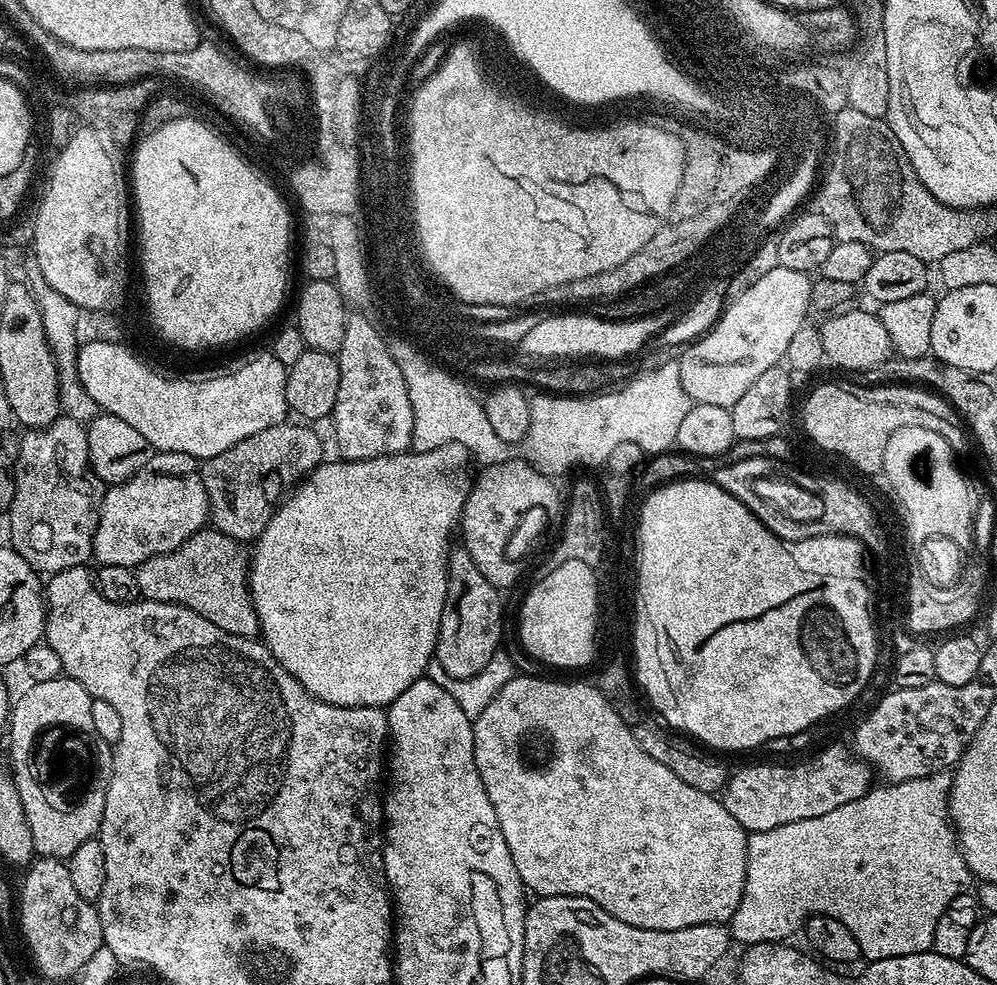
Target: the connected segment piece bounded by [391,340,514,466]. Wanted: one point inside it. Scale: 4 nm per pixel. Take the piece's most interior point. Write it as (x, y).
(443, 412)

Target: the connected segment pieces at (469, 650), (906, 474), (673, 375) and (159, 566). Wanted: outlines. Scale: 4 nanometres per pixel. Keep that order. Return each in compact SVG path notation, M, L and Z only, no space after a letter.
M462 546L448 553L448 589L446 606L436 639L435 663L446 670L449 681L465 680L478 674L486 662L497 659L500 639L504 636L504 612L500 609L501 593L474 566L474 558Z
M904 422L900 430L890 434L890 442L886 442L882 476L888 479L889 486L896 491L901 506L905 508L904 520L915 530L916 536L926 536L931 540L940 537L952 540L955 545L968 546L973 543L972 528L978 498L975 497L972 480L964 477L964 472L956 465L955 459L957 457L952 451L951 443L943 440L934 430L926 430L922 426L908 426Z
M679 363L660 364L636 376L617 392L604 390L601 396L536 394L530 400L530 426L522 441L523 459L546 477L557 478L583 464L603 465L610 450L622 442L636 442L646 454L667 452L676 443L678 426L694 401L682 390Z
M205 526L173 552L150 558L135 568L138 590L145 600L180 604L202 618L214 622L226 634L255 637L260 623L248 589L250 552L241 541Z

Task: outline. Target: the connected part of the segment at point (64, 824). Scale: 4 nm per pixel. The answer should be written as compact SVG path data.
M59 678L48 682L32 682L27 686L29 688L17 700L15 697L14 703L10 708L10 727L6 733L6 739L8 739L8 758L12 762L10 775L18 786L18 796L22 798L22 806L26 810L26 818L30 822L30 834L34 838L34 846L37 853L41 857L67 858L74 854L74 850L78 850L78 846L82 846L82 842L93 839L100 831L102 810L106 806L106 786L110 782L110 774L112 773L112 754L114 748L113 745L107 744L102 738L98 738L98 734L94 731L94 721L90 715L90 706L92 705L93 698L77 680Z

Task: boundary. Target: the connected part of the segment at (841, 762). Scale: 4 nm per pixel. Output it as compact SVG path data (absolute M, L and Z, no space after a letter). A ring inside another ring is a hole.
M832 744L805 764L752 764L733 771L727 777L722 799L726 810L751 834L786 826L786 822L830 814L830 810L862 798L873 784L874 773L869 764L855 755L851 747Z

